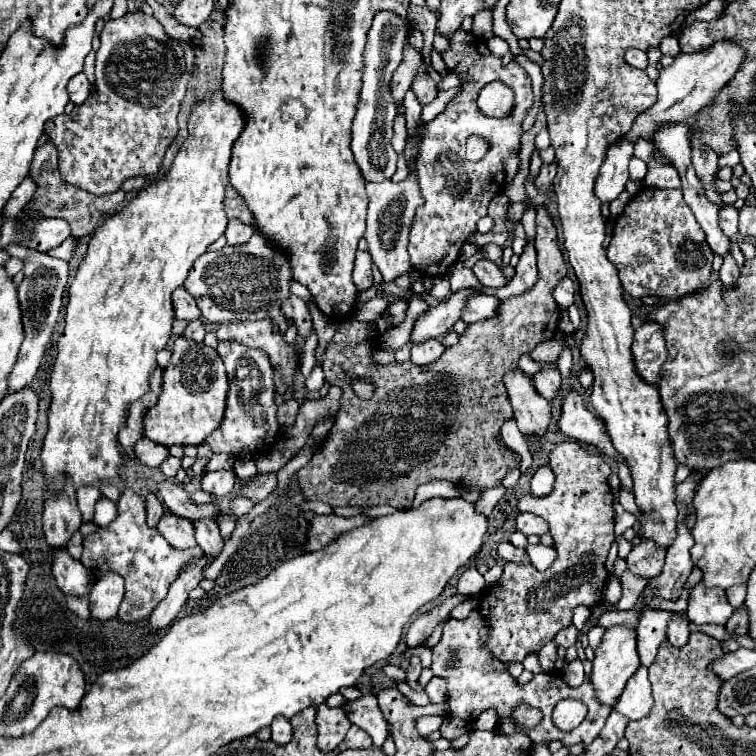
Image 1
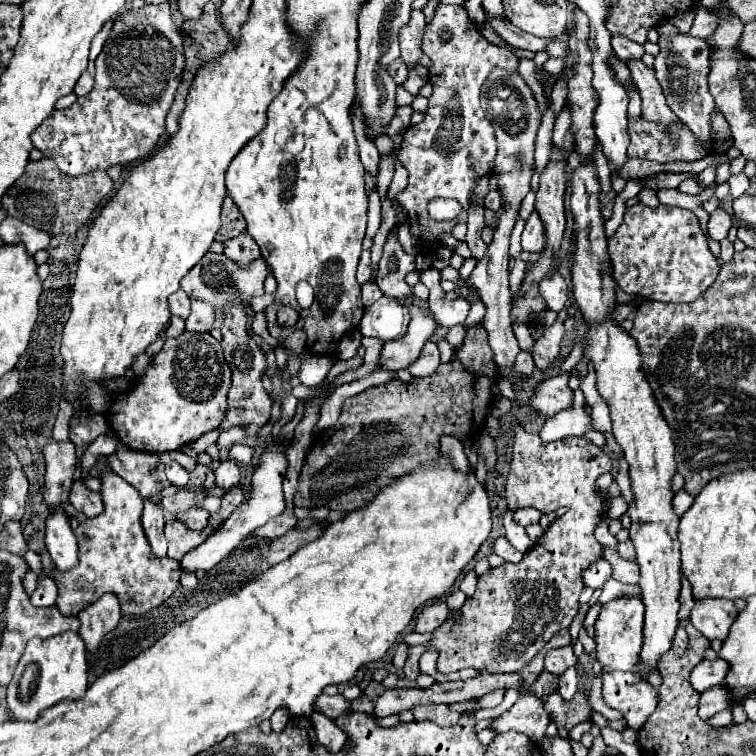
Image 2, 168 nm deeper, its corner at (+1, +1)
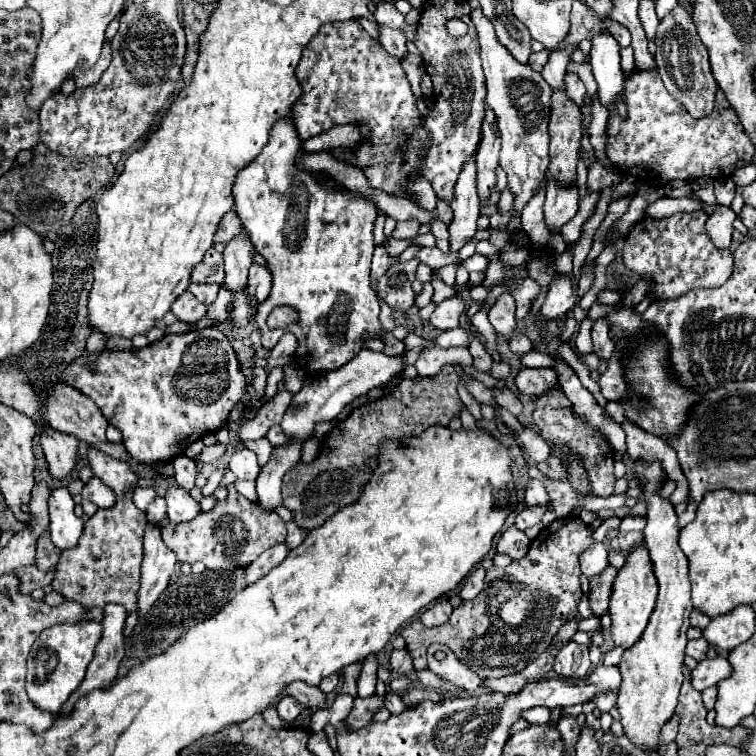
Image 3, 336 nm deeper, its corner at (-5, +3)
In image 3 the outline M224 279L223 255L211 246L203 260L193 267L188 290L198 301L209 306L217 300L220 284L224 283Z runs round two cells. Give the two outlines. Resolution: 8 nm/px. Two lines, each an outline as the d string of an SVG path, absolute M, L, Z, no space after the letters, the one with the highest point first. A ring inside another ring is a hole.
M214 247L206 251L203 260L200 261L191 271L191 280L193 283L220 283L225 279L224 258L222 253L215 251Z
M190 282L188 290L198 301L205 303L205 305L212 305L217 300L220 283L193 283Z

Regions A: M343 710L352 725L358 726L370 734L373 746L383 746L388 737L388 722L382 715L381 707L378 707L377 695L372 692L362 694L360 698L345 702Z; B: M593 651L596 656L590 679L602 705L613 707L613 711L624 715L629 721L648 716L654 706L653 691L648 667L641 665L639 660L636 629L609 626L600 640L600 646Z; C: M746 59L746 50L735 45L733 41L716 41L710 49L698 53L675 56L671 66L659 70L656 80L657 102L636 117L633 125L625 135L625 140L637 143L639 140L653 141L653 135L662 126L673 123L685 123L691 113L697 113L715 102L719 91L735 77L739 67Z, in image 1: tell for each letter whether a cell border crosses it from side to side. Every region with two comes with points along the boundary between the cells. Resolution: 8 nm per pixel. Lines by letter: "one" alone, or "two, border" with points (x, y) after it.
A: one
B: two, border (641, 665), (627, 680), (624, 689), (617, 697), (613, 706)
C: one

